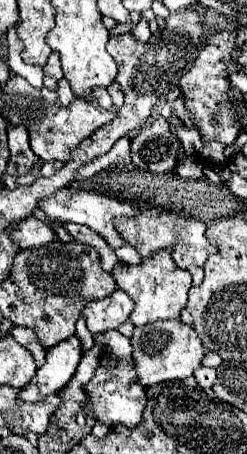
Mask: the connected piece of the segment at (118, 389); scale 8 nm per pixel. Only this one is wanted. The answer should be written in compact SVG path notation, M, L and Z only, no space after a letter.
M108 330L104 334L98 334L94 336L94 340L104 346L104 352L100 356L100 364L96 368L94 378L86 386L90 410L96 414L96 420L106 426L124 424L128 428L134 428L142 420L142 410L146 406L146 392L142 386L132 384L136 376L132 366L132 344L118 330Z

